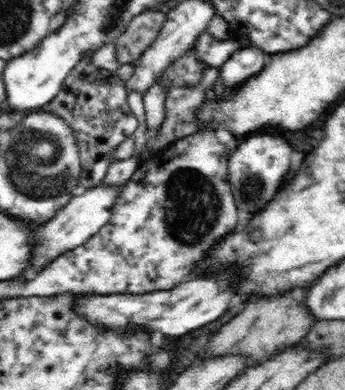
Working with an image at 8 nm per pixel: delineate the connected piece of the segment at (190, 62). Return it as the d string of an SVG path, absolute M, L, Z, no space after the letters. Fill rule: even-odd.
M195 43L188 51L180 53L176 61L172 61L158 79L154 79L154 83L158 82L168 89L170 87L180 90L193 89L202 78L204 71L209 68L209 65L202 63L195 56L194 46Z

